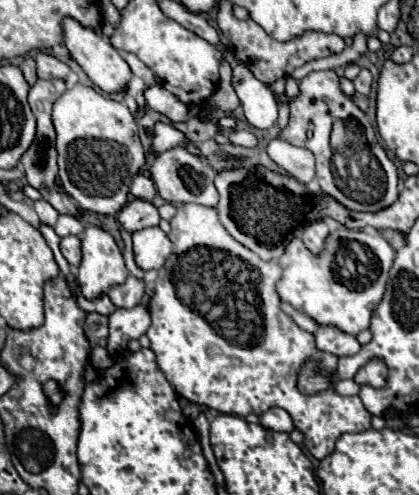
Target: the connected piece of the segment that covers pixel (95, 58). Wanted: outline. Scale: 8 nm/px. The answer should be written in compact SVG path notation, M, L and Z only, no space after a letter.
M64 18L62 20L62 28L64 28L64 46L68 48L70 56L80 64L80 68L88 74L88 78L104 92L112 94L112 92L122 92L132 76L128 64L124 62L124 58L120 56L120 52L110 44L108 38L104 38L102 34L98 34L92 28L82 26L78 20L74 18Z

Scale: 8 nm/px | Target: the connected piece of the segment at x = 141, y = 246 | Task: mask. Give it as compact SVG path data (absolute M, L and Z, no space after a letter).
M158 226L134 232L132 240L134 240L136 264L144 272L146 270L160 270L164 266L166 258L172 254L172 242Z

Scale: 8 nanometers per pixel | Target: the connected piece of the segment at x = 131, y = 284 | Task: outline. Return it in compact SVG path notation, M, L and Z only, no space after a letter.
M128 276L124 284L110 288L108 296L116 308L134 308L144 296L144 282L136 280L134 276Z

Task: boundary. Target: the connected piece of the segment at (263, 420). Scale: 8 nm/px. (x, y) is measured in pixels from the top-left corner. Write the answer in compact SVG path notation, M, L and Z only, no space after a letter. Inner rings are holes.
M270 408L268 412L264 412L260 416L260 424L266 430L274 430L274 432L292 432L294 430L290 414L282 408Z

